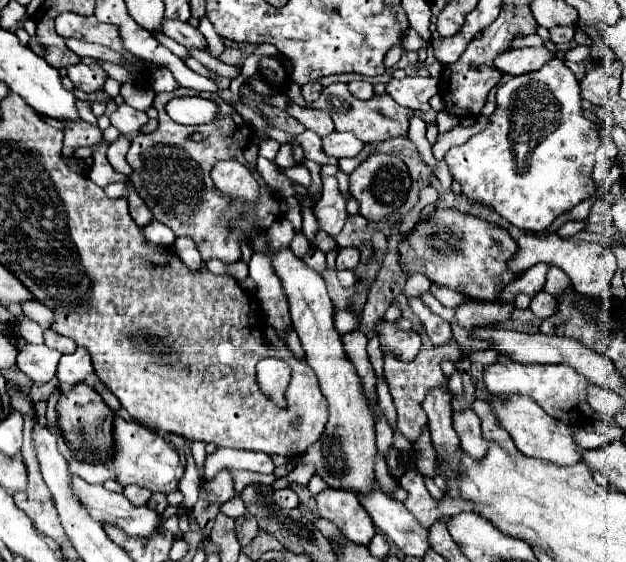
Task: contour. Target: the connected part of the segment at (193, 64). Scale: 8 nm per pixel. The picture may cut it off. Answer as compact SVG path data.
M189 57L184 60L185 64L191 68L193 71L196 73L199 73L205 77L209 77L209 79L215 80L218 75L214 73L213 71L209 70L205 66L203 66L200 62L198 62L196 59L193 57Z

